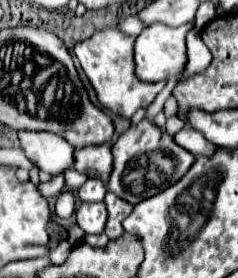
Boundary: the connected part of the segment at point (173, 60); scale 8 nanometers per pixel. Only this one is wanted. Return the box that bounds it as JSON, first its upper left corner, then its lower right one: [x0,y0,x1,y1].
[135,24,193,83]

